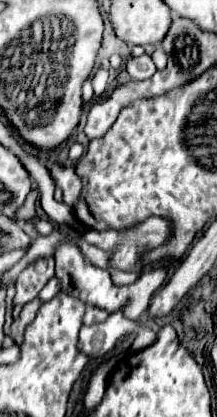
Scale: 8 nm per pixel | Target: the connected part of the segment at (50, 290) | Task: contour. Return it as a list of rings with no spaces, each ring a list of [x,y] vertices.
[[[52,278],[52,280],[42,288],[42,292],[39,293],[40,302],[45,303],[46,300],[50,302],[50,300],[58,294],[58,290],[60,290],[60,282],[58,282],[56,278]]]

